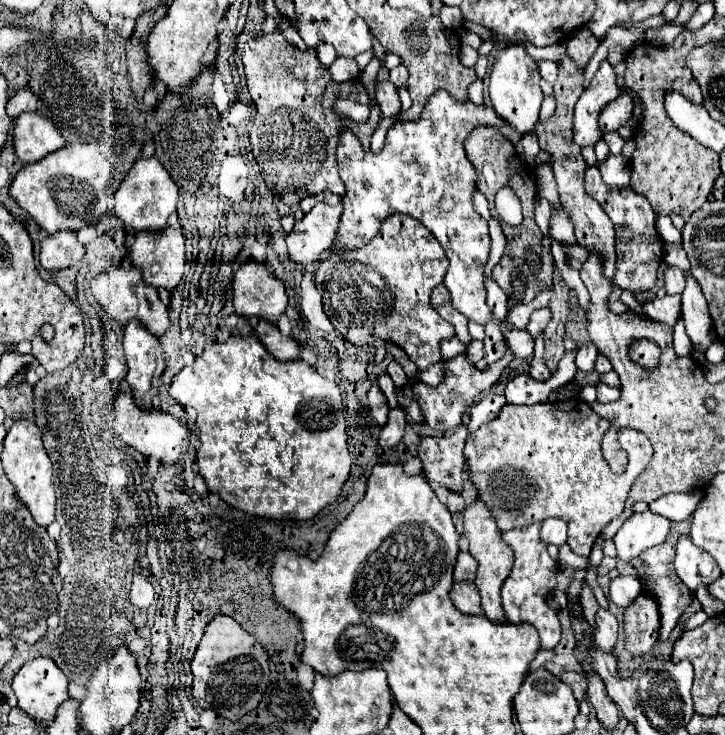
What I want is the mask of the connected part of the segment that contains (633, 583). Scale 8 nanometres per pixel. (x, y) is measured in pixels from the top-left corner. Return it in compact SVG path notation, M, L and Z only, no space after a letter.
M618 576L610 582L610 600L620 608L628 608L636 600L640 590L642 590L642 586L640 586L638 578Z

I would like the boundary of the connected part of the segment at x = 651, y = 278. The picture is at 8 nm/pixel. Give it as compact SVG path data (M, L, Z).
M598 166L588 168L586 176L586 188L590 196L594 196L612 224L616 226L616 286L626 288L630 292L634 290L648 290L656 286L656 272L662 262L662 248L664 242L660 240L660 234L656 232L654 218L656 214L652 212L648 198L642 194L636 194L632 188L610 188L604 184Z

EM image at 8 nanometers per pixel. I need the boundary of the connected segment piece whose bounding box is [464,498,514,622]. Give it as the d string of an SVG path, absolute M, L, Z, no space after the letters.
M476 498L464 510L464 536L470 540L470 554L478 560L478 572L476 572L474 584L480 590L482 610L486 618L490 618L492 622L506 622L504 610L500 608L500 588L504 580L510 576L514 556L512 556L512 548L502 540L502 532L496 528L496 520L488 512L488 506L480 498Z

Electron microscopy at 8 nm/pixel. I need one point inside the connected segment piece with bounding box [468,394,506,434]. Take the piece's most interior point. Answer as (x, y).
(487, 409)

